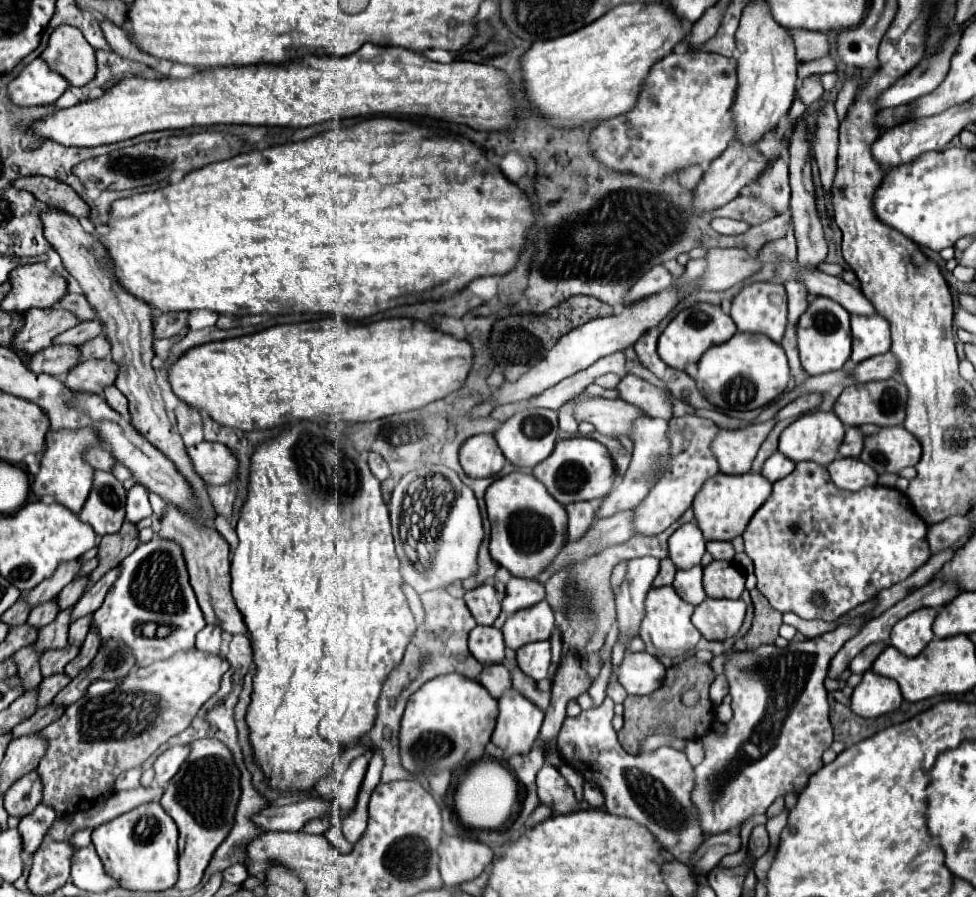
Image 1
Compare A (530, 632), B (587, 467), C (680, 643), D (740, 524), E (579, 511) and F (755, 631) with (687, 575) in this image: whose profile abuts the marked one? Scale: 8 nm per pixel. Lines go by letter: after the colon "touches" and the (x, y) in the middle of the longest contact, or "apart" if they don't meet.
A: apart
B: apart
C: touches (681, 597)
D: apart
E: apart
F: apart

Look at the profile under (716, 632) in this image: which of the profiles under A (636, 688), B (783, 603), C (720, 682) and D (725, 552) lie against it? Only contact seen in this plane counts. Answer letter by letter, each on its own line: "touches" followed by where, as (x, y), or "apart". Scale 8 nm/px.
A: apart
B: apart
C: apart
D: apart

